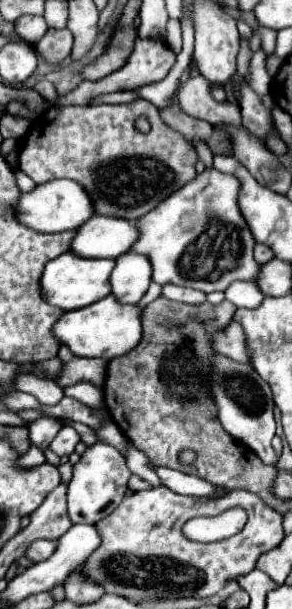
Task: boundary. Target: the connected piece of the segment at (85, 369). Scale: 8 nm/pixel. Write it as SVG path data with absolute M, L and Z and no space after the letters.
M60 347L58 351L60 359L64 361L64 371L62 377L58 379L60 387L70 387L76 383L92 383L94 387L104 385L104 373L106 373L106 363L100 363L98 359L80 359L70 353L68 347Z

